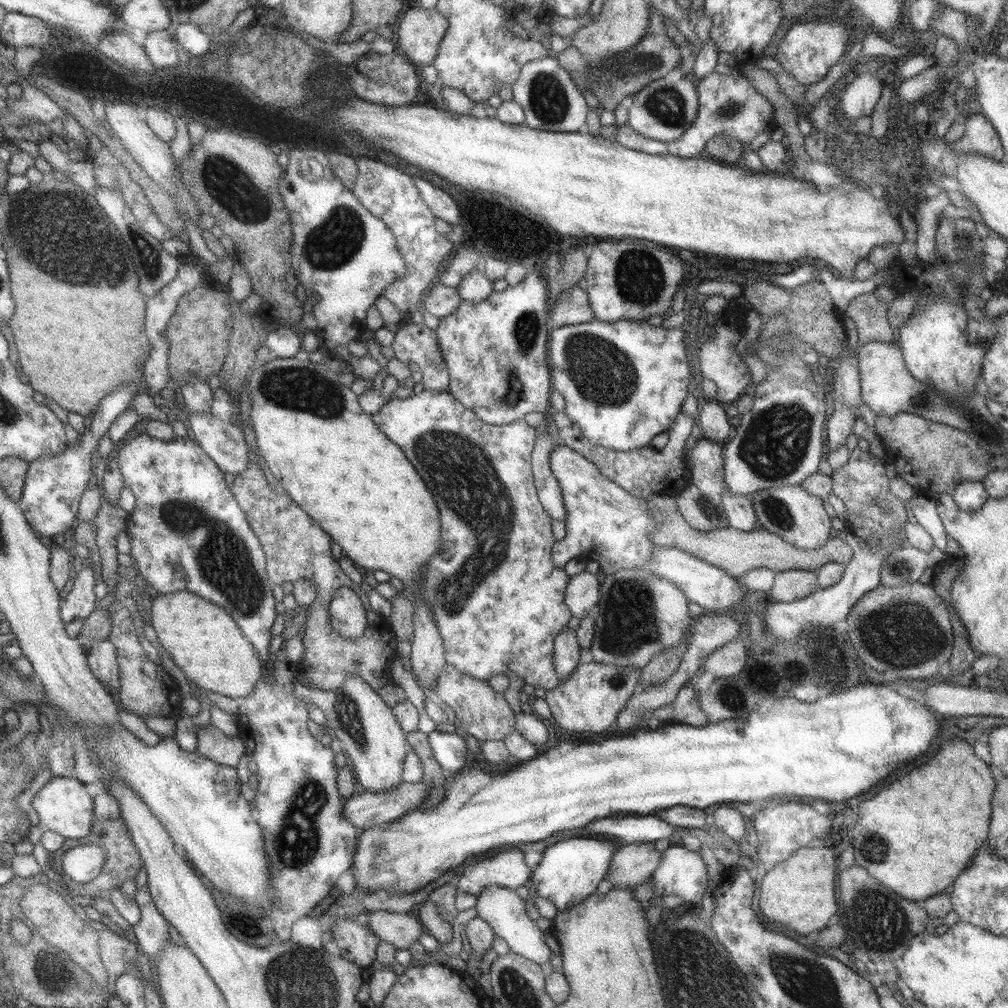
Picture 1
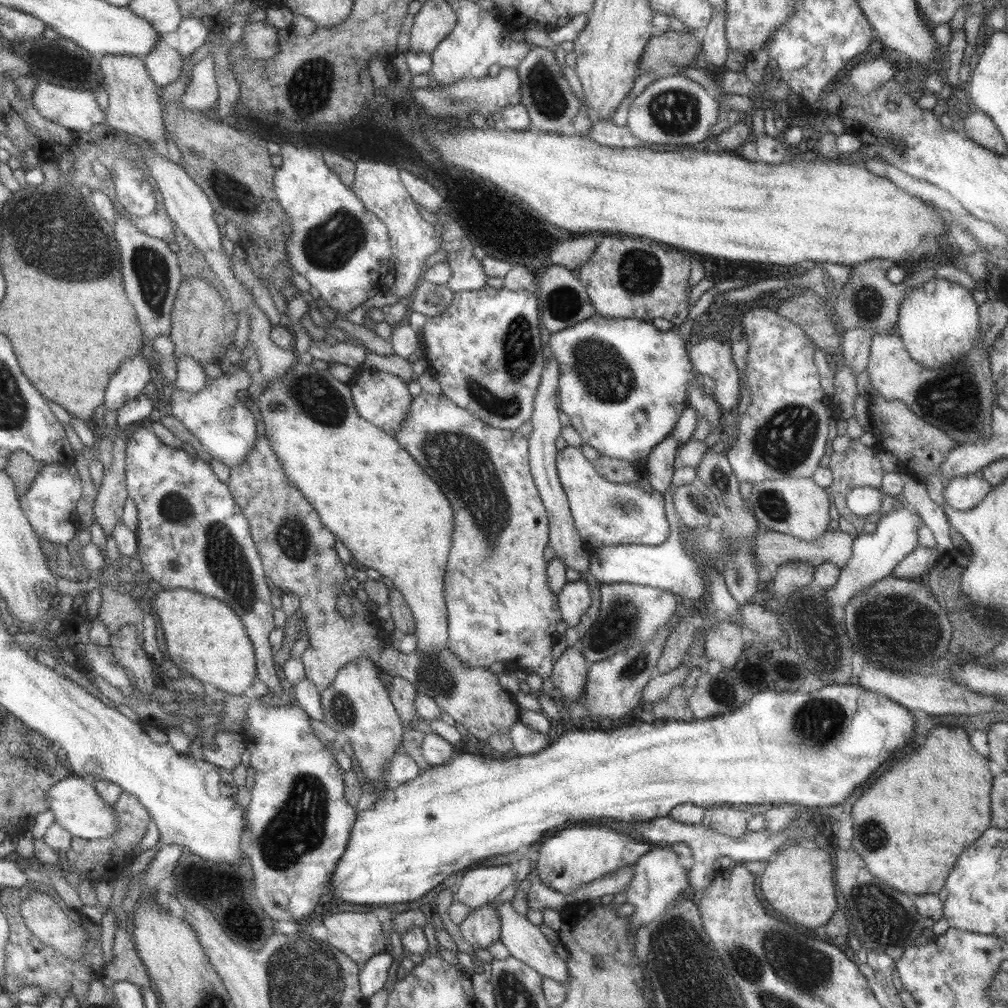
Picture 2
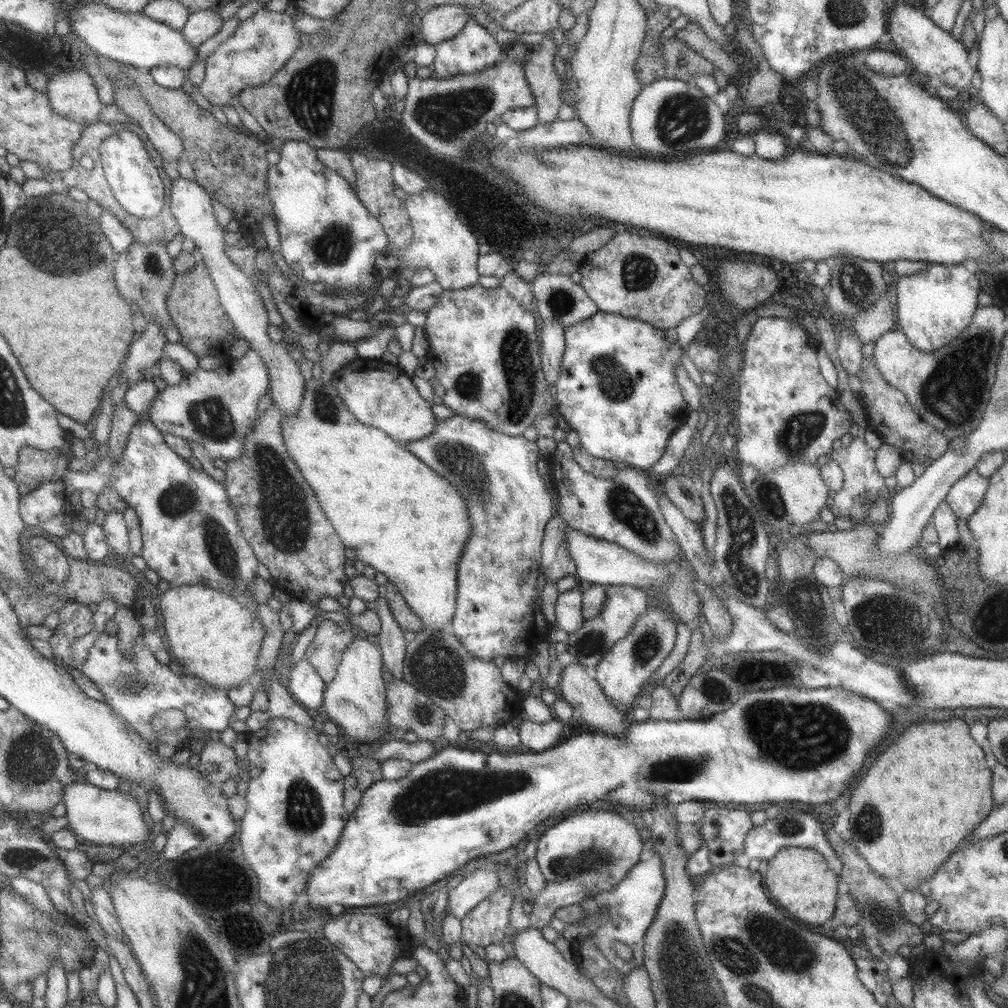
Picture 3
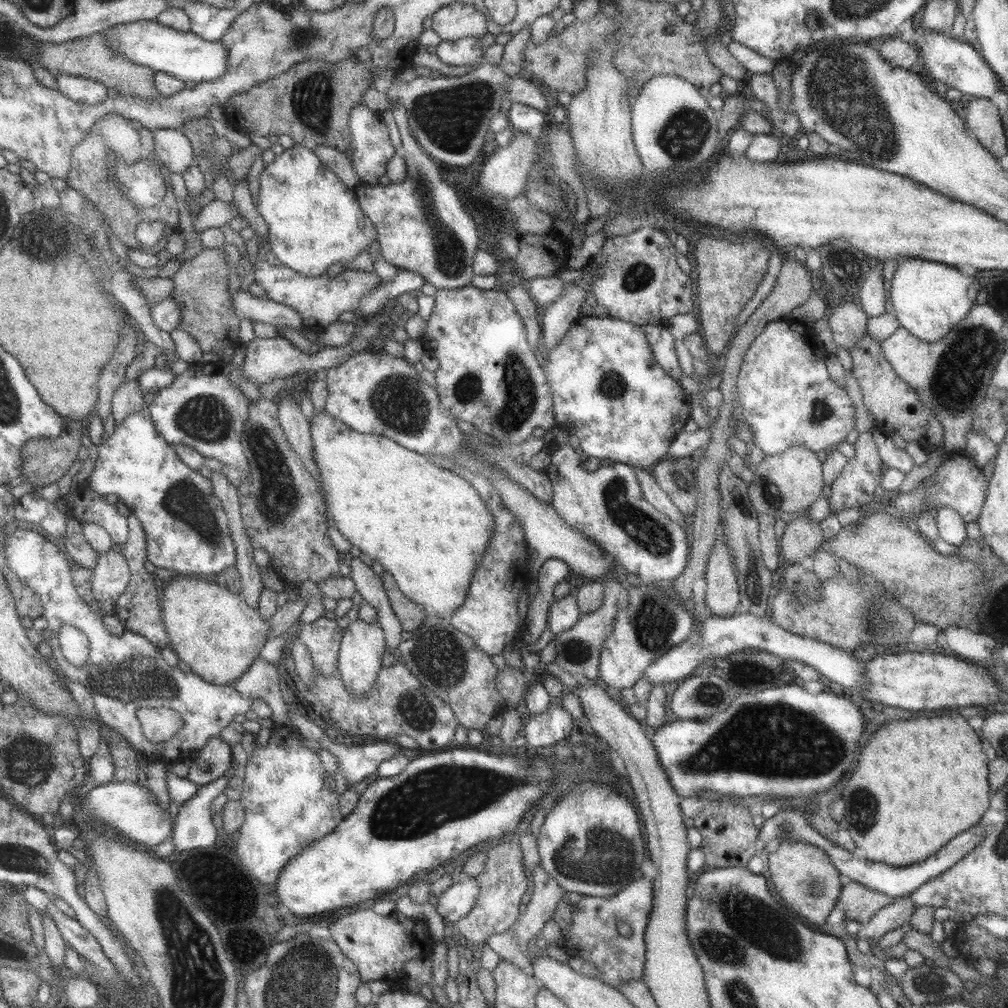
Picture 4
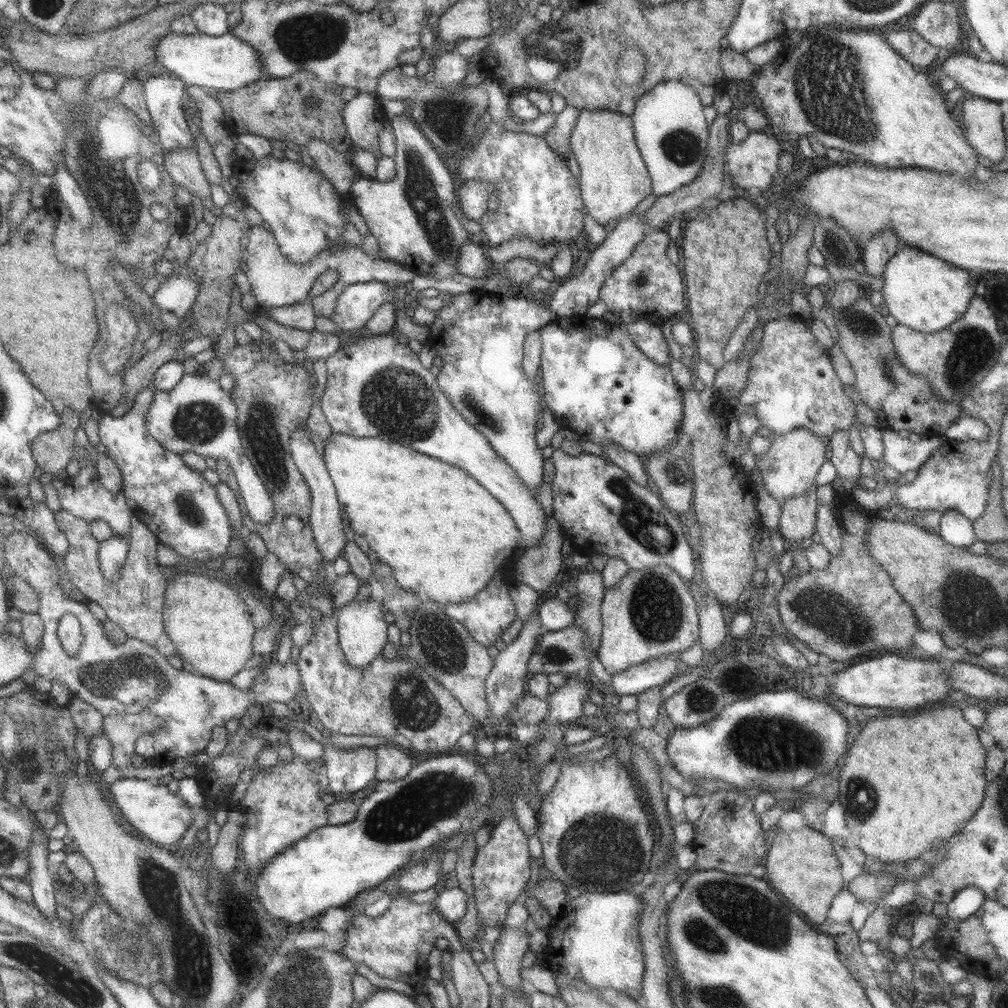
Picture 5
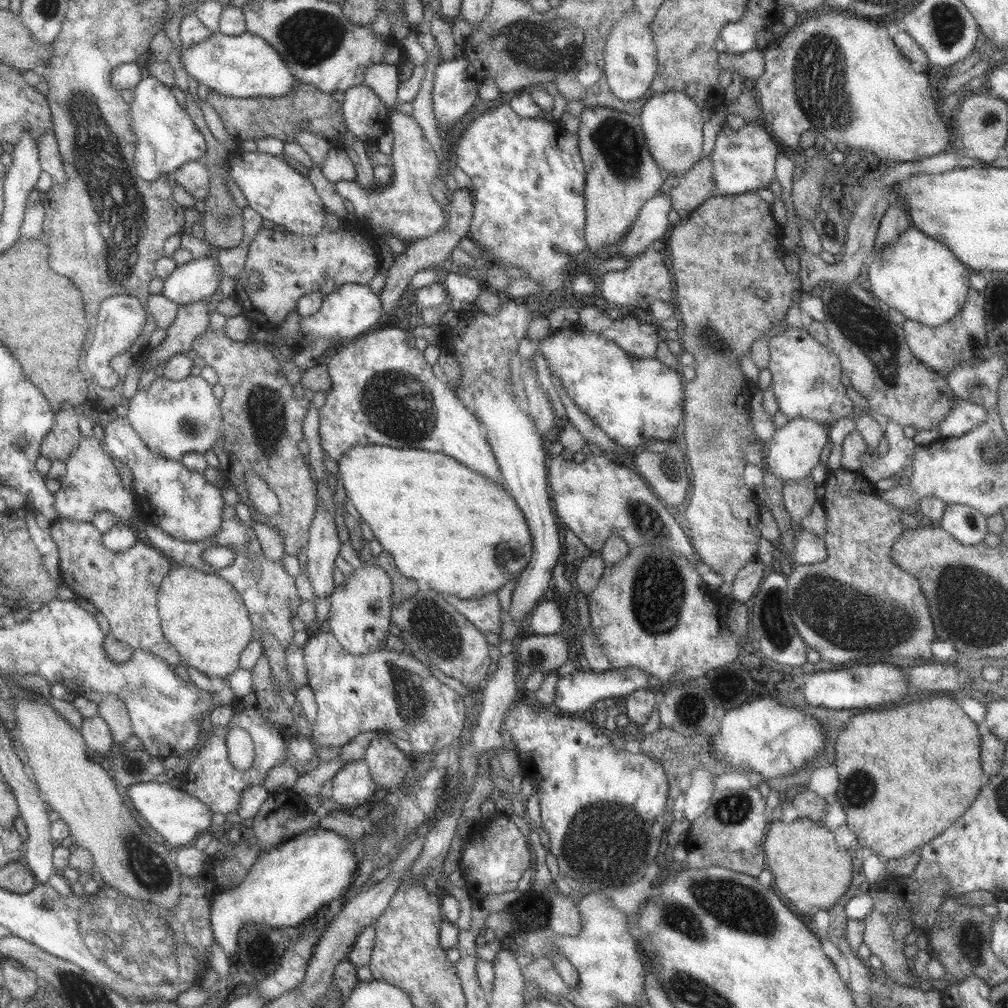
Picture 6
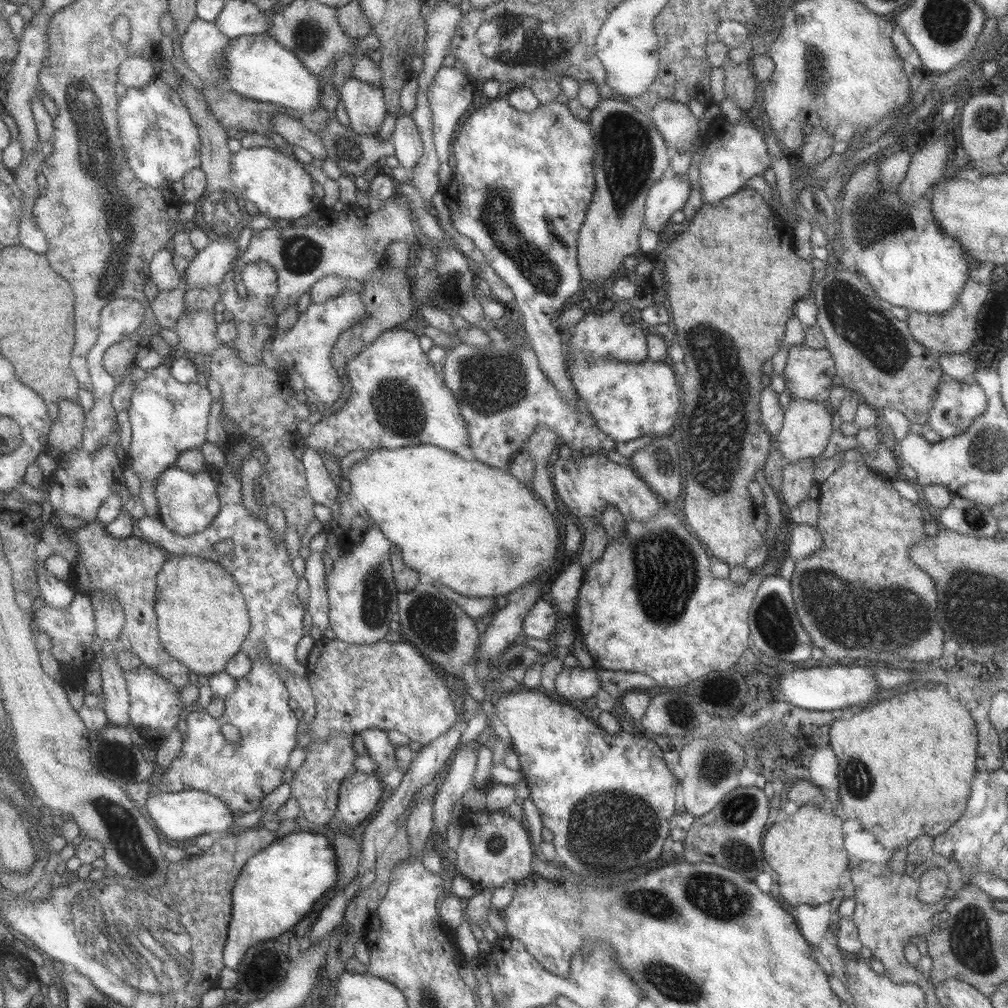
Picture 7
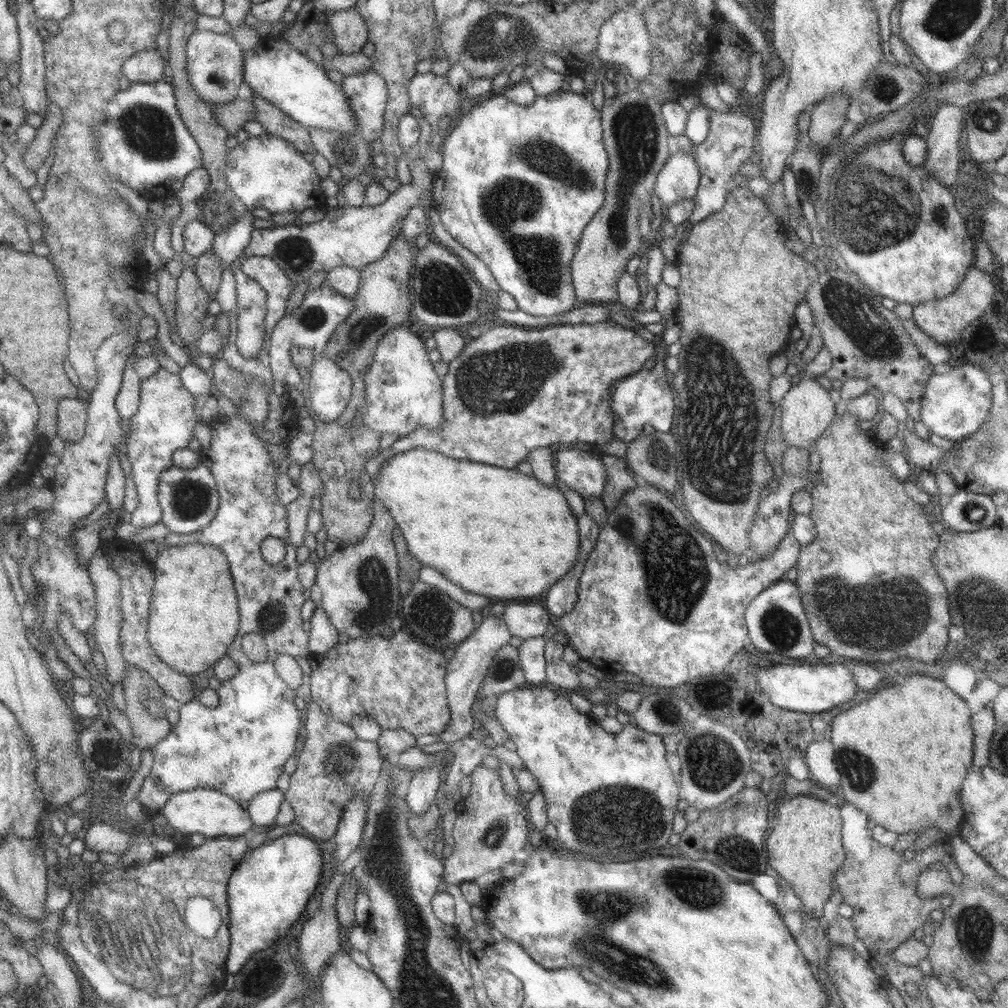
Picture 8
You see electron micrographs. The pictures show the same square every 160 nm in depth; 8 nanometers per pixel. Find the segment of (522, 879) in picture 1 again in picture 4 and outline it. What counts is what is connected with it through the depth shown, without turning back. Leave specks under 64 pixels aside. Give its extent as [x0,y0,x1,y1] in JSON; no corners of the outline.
[435,878,479,924]

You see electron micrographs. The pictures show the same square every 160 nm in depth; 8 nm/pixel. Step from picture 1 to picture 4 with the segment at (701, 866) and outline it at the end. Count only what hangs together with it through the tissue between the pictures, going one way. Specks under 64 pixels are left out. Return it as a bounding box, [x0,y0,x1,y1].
[561,877,653,988]

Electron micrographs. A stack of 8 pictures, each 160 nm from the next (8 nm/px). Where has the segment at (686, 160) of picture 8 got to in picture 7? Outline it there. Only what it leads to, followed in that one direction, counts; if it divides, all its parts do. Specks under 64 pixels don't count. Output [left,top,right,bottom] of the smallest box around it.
[642,173,689,235]

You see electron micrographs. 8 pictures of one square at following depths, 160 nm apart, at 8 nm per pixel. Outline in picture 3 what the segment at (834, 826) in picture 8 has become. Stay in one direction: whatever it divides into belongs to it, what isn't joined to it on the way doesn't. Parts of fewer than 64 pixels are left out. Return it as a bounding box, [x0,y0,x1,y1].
[762,847,839,926]

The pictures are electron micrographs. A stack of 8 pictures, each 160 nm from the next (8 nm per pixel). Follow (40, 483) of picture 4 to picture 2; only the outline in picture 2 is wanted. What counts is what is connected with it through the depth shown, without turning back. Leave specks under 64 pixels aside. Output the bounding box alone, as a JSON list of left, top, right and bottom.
[6,451,47,497]

